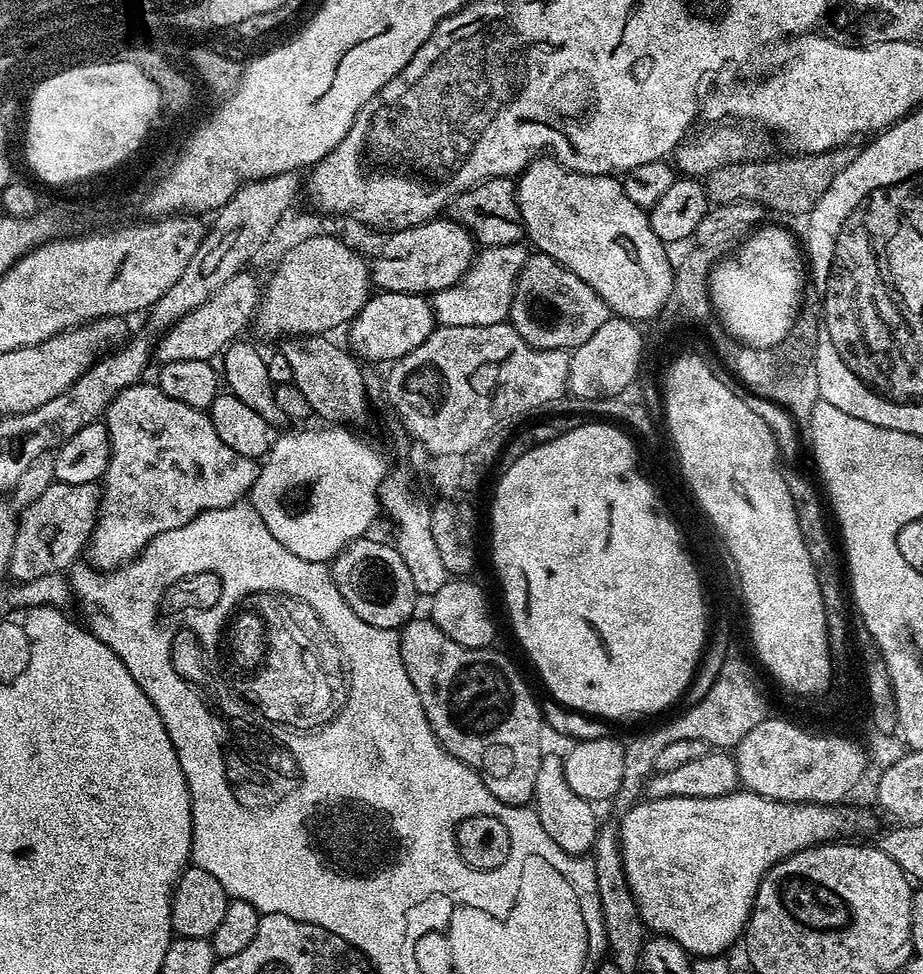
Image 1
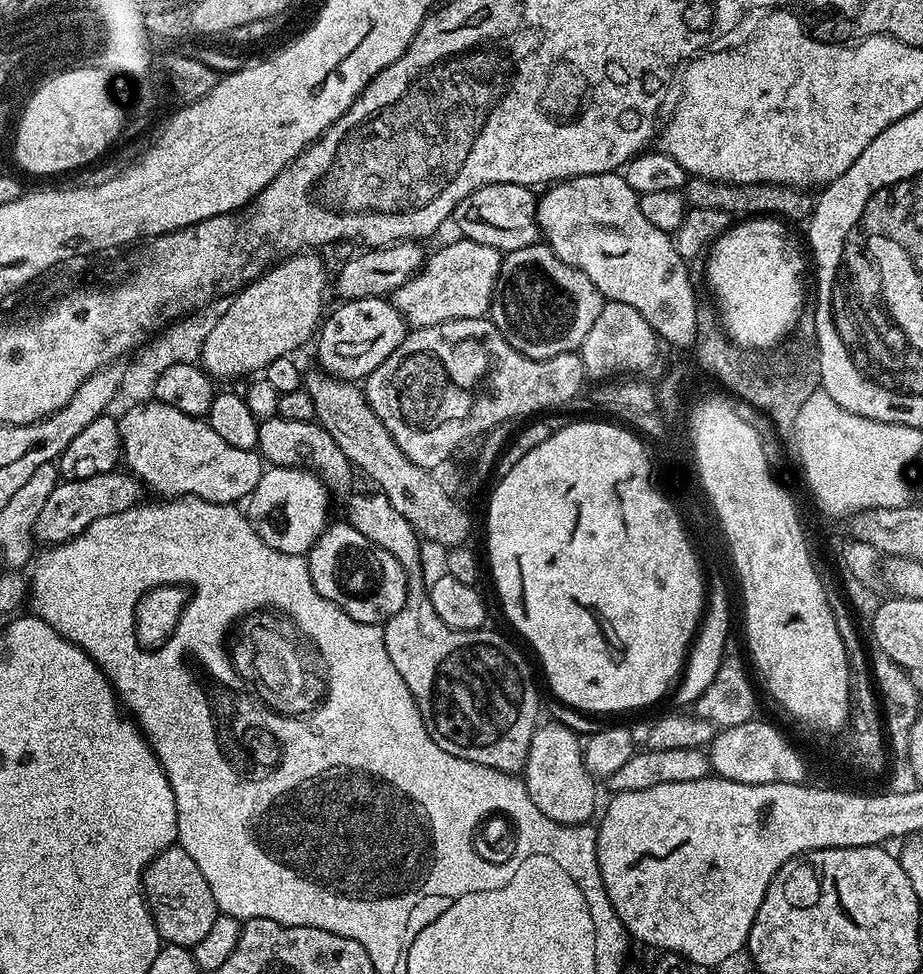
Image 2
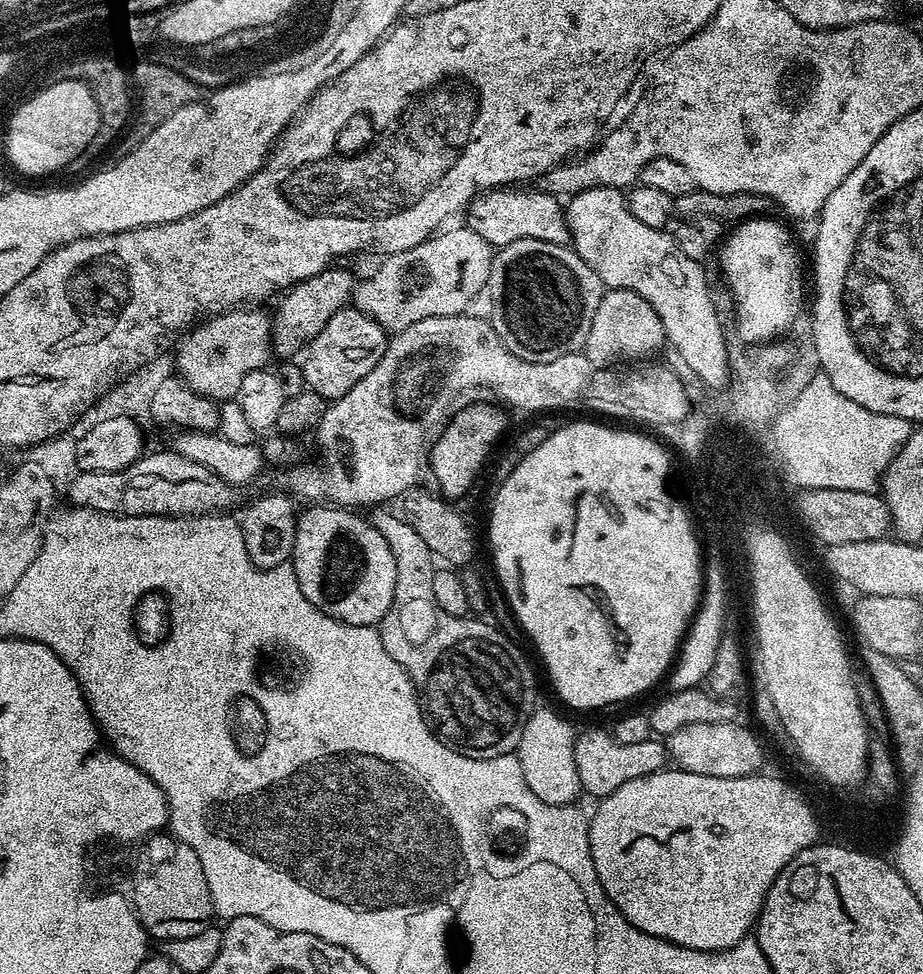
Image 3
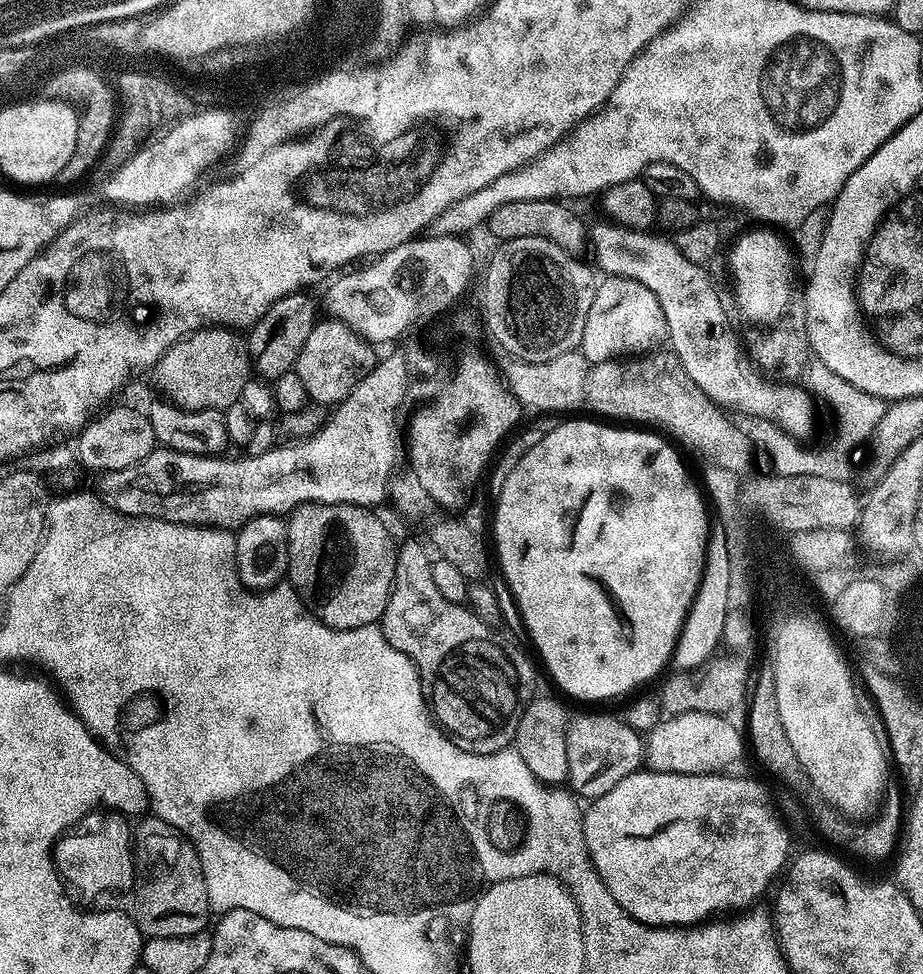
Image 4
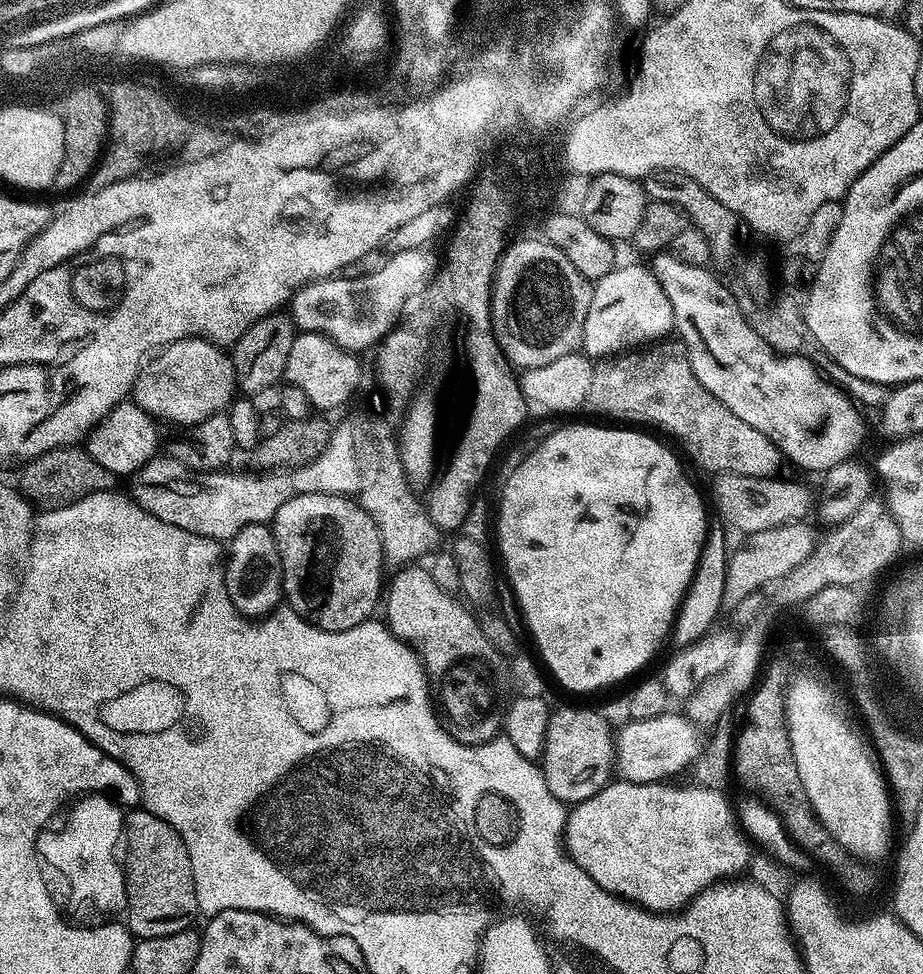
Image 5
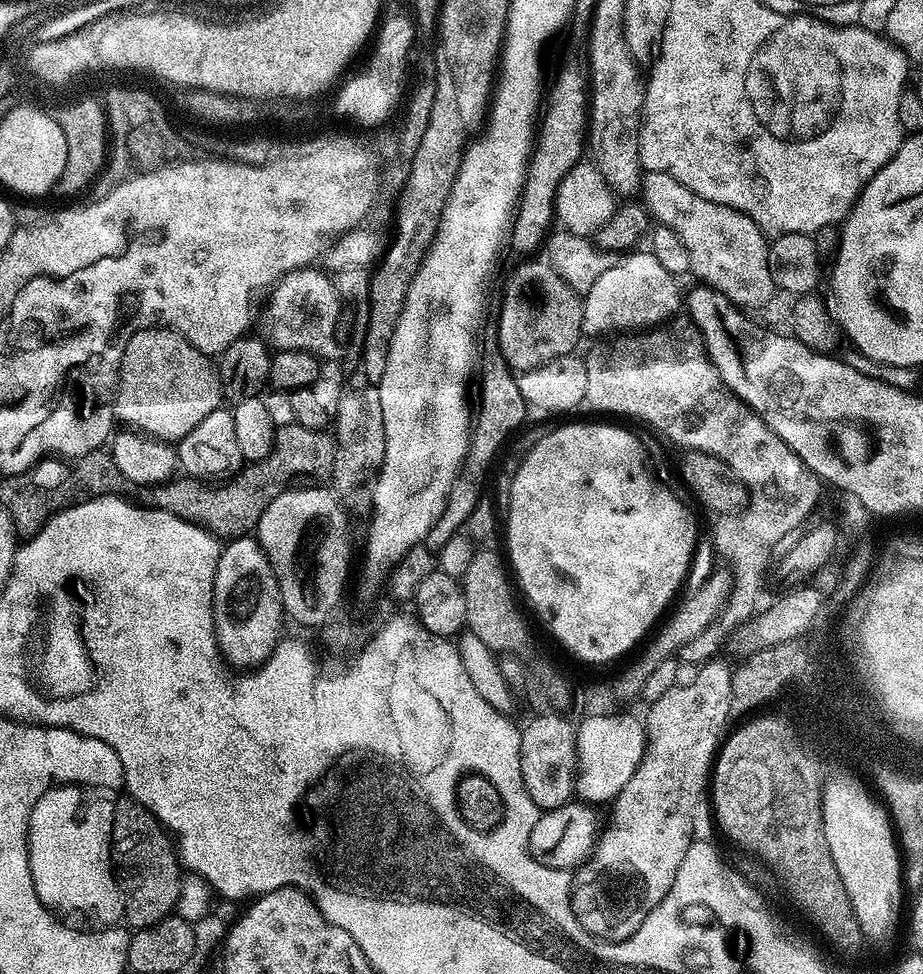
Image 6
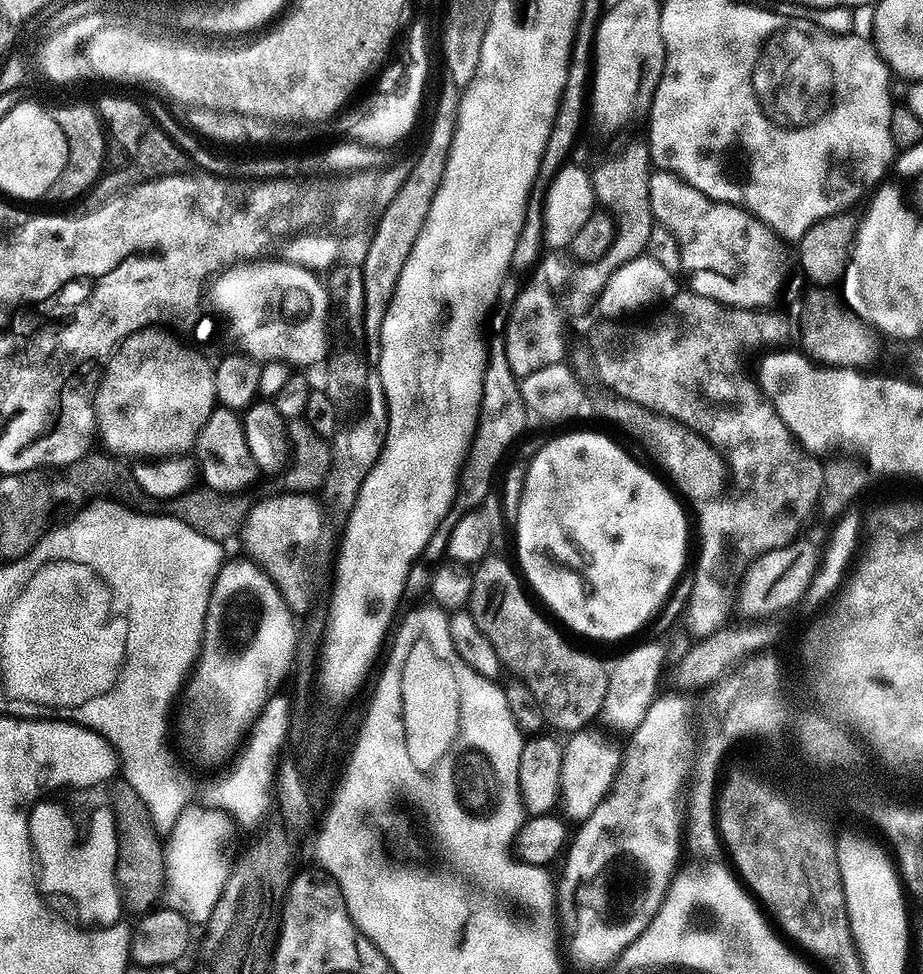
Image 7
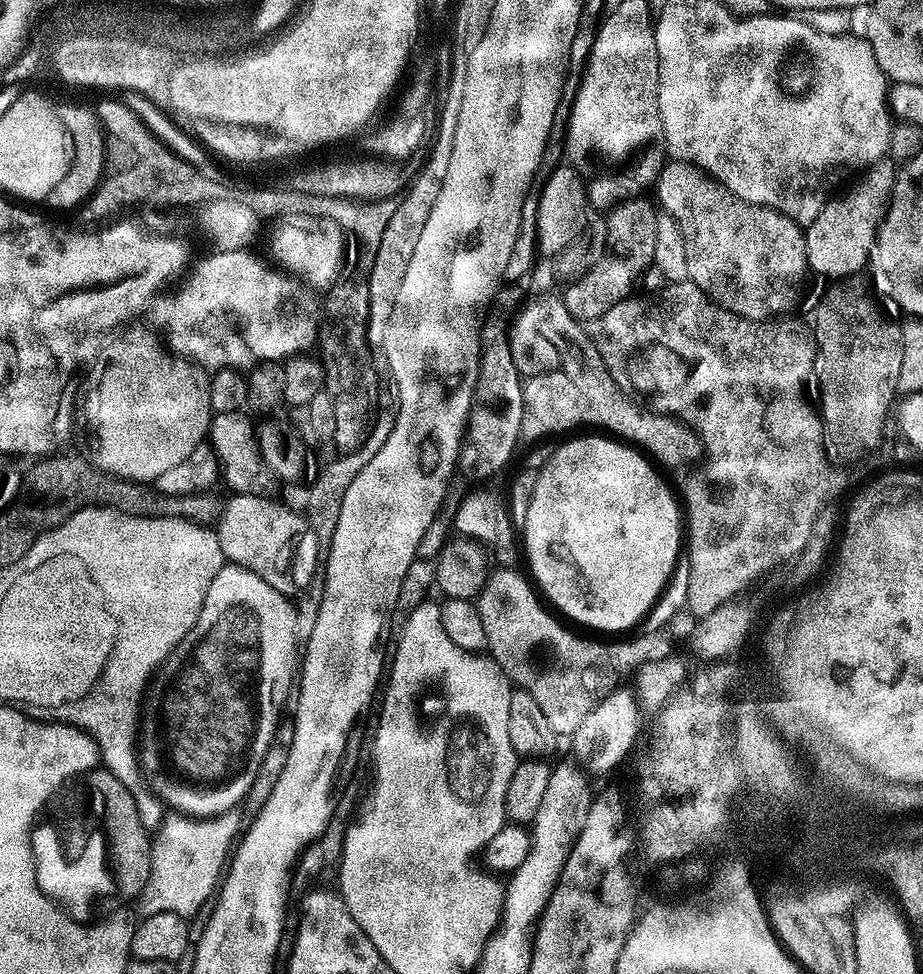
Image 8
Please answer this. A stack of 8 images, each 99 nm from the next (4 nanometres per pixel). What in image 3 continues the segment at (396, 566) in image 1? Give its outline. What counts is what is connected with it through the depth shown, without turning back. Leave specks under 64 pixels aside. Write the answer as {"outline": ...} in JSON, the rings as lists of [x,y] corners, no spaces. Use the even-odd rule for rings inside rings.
{"outline":[[[308,506],[308,508],[299,513],[296,522],[296,537],[294,538],[294,546],[290,563],[298,586],[302,590],[302,594],[306,594],[306,598],[314,605],[319,612],[325,612],[330,618],[341,620],[344,624],[353,624],[354,626],[366,626],[367,628],[379,625],[383,621],[384,615],[390,610],[392,599],[394,598],[394,586],[396,585],[396,567],[394,566],[394,554],[390,554],[390,546],[386,542],[386,538],[382,538],[382,534],[374,527],[371,519],[364,520],[359,511],[349,510],[343,506]]]}

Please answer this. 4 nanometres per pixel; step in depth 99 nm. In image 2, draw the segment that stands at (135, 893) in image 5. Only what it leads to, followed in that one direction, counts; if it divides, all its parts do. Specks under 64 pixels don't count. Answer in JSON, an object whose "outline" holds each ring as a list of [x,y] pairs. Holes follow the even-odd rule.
{"outline":[[[179,846],[162,850],[162,854],[150,862],[144,872],[144,899],[164,944],[192,948],[206,938],[218,915],[214,894],[210,894],[210,886],[206,878],[202,878],[202,870],[198,870],[194,858],[190,858],[190,854]]]}

